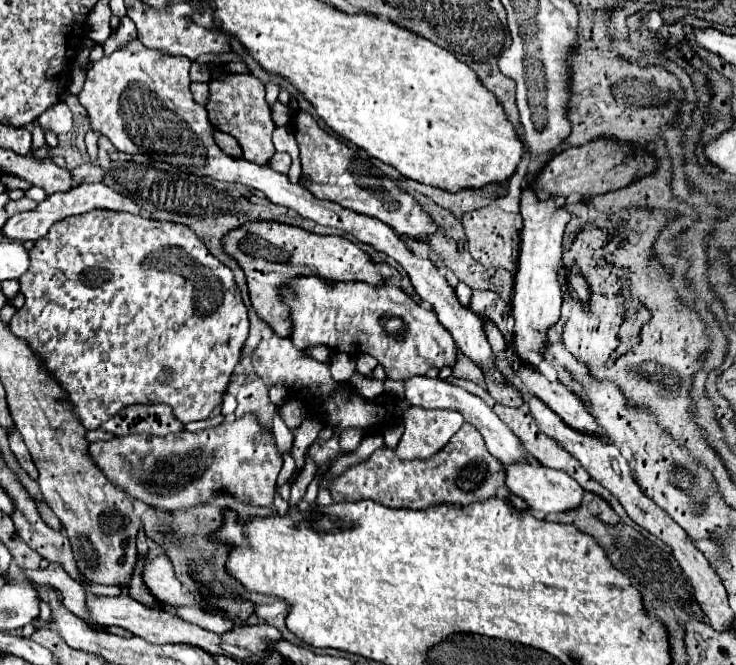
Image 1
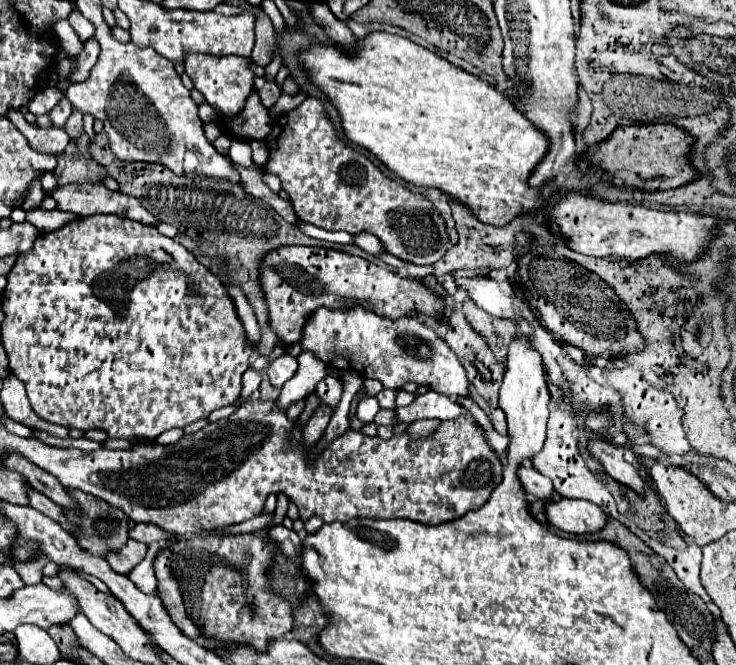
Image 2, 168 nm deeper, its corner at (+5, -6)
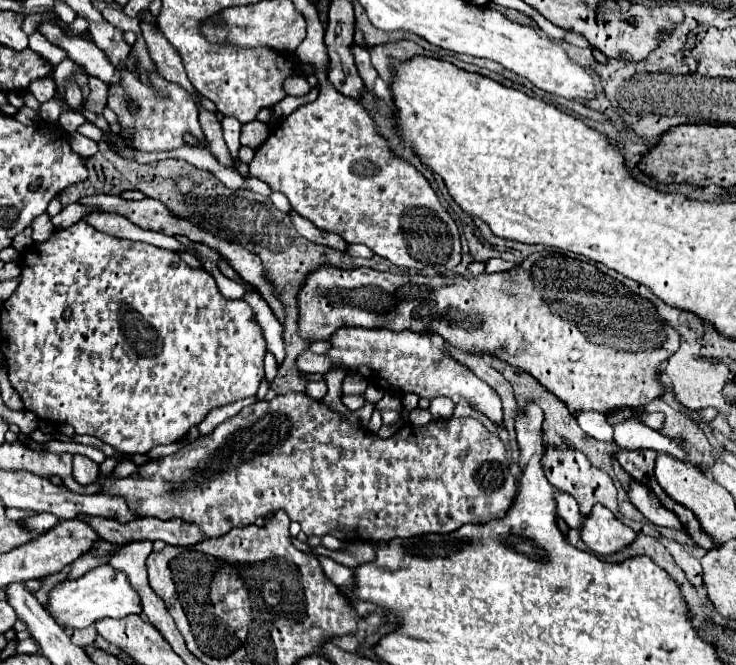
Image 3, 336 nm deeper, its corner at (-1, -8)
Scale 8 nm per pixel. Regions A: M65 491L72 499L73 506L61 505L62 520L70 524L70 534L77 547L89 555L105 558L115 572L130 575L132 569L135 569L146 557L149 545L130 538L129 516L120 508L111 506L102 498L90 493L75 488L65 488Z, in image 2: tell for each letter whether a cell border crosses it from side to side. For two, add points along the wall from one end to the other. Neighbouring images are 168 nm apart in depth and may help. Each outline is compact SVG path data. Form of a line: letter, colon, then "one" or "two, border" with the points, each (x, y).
A: two, border (129, 537), (118, 551), (109, 554), (105, 558)

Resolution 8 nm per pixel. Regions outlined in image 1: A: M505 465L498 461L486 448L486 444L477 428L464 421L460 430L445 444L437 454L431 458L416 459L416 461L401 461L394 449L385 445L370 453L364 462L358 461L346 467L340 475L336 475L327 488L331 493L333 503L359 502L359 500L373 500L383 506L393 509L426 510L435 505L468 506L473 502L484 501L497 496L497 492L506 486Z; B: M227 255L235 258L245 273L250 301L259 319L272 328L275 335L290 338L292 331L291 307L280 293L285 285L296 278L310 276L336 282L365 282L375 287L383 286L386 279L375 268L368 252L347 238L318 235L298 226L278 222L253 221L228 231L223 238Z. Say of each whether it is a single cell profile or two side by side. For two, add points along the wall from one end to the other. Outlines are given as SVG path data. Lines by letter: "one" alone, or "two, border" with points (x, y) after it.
A: one
B: one

